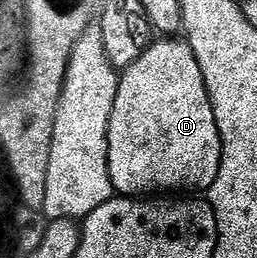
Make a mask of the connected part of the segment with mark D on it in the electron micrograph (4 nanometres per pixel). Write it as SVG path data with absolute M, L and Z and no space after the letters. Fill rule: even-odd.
M169 36L163 42L154 41L135 60L135 64L128 66L120 75L118 84L118 95L115 96L114 110L111 112L109 124L109 170L111 184L114 191L121 196L169 196L172 190L181 190L177 192L207 192L215 184L219 176L221 167L221 137L219 136L219 124L215 124L215 112L211 108L209 93L203 80L203 72L199 68L199 60L195 60L193 49L190 48L188 41L180 40Z

